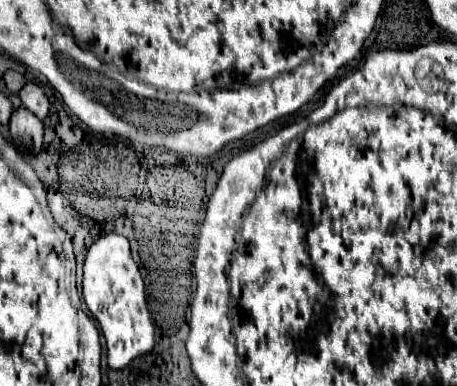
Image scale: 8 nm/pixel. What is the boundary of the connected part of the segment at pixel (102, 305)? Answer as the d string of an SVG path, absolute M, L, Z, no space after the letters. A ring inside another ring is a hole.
M109 233L99 237L87 251L83 265L83 299L87 309L101 325L107 343L109 369L125 369L137 357L149 355L155 347L155 323L147 309L145 283L137 263L131 257L129 241L123 235Z

